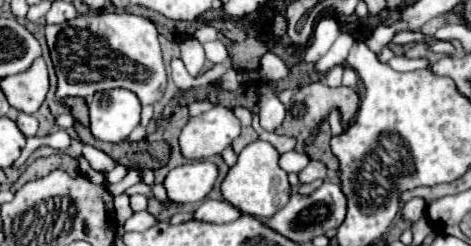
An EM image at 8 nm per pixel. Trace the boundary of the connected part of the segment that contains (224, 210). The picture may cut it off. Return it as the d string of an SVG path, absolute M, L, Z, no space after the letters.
M205 200L199 204L199 208L193 214L197 220L203 222L215 222L215 224L225 224L229 220L235 220L239 216L239 210L233 208L229 202L223 200Z

